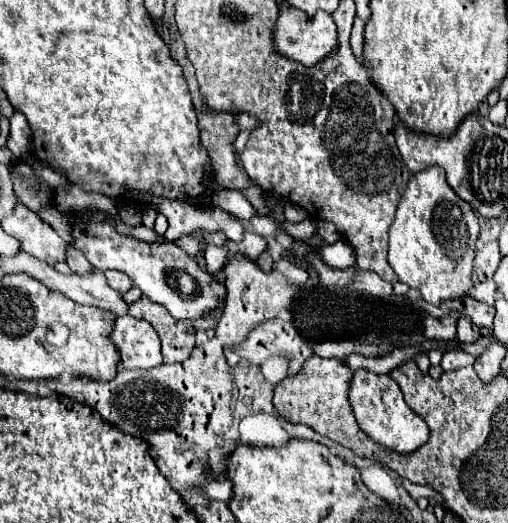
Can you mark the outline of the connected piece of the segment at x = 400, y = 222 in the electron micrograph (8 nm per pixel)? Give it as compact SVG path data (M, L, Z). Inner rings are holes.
M433 165L433 167L427 167L427 169L417 171L417 173L411 175L409 185L407 185L407 189L405 189L405 193L403 193L403 197L401 197L401 201L399 201L399 205L397 205L395 219L393 219L393 223L391 223L391 227L389 227L389 265L391 265L393 271L397 273L399 281L407 283L411 289L417 289L417 291L421 293L421 297L423 297L427 303L439 305L439 303L445 301L445 299L465 297L465 291L471 287L471 267L473 267L473 259L475 259L475 241L477 241L477 237L479 237L479 221L477 221L477 217L475 217L471 205L465 203L465 201L449 187L449 183L445 181L445 171L443 171L439 165Z

